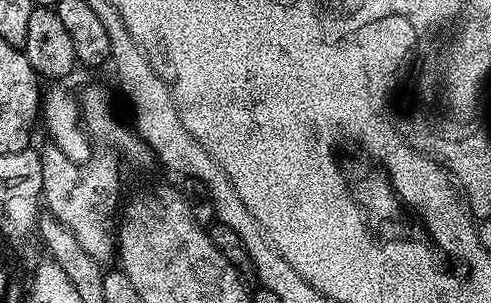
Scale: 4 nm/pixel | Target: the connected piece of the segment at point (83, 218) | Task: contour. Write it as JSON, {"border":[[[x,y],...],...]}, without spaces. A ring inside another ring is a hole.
{"border":[[[54,146],[42,149],[41,155],[43,157],[41,200],[42,203],[47,203],[46,211],[72,232],[90,258],[95,259],[99,265],[110,265],[107,263],[110,260],[114,261],[117,256],[117,209],[121,204],[118,158],[109,157],[107,164],[92,163],[90,166],[80,166],[74,164]]]}

